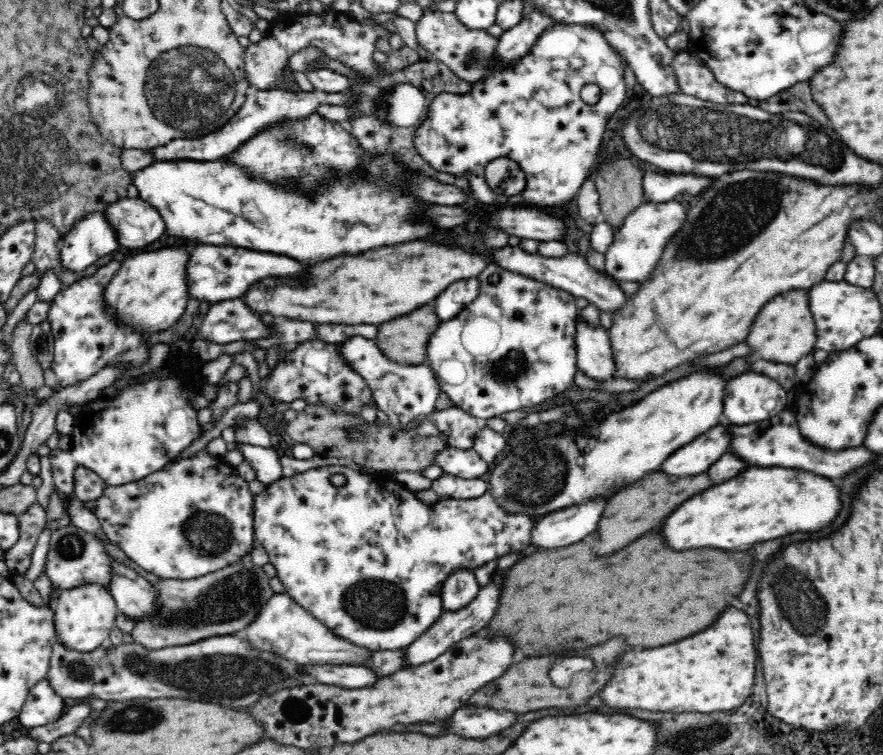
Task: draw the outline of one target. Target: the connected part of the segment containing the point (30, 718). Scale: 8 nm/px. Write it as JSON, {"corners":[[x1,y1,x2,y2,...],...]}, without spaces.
{"corners":[[47,679,40,680,31,689,26,702,22,706,18,719,28,728,54,723,65,712,63,699,54,693]]}

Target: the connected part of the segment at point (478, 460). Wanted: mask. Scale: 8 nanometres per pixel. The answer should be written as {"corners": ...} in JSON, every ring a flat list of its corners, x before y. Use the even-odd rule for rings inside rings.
{"corners":[[447,447,436,456,436,464,442,467,444,473,453,474,465,480,486,478,490,466,474,450,458,450]]}

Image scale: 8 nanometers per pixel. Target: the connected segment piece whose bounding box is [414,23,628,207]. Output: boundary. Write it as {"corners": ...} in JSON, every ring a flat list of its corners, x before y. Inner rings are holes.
{"corners":[[558,23,542,33,542,36,538,38,538,42,532,46,529,52,516,61,516,66,514,66,514,68,496,72,496,74,492,74,488,80,476,82,468,94,450,94,449,92,442,92,442,94,434,96,434,100,431,101,426,108,426,116,420,124,417,125,414,143,416,143,416,147,418,147,418,153,422,155,425,161,428,161,428,163,432,165,432,168,438,171,466,177,470,183,469,188,472,192,472,196,482,203,486,203,490,206,498,204,509,206,518,203,530,203,539,205,540,207,562,205,570,200,576,192,579,192,580,188,582,188,582,184,588,179,590,167,596,158,596,153,599,152,598,148,600,148,600,142,603,142,607,135,606,124,608,124,608,121,614,116,614,112,618,110,618,106,620,106,624,98,626,98,627,89,624,84,624,71,626,68,628,68,628,64,624,61,624,57,608,43,608,39,604,37,604,31,600,31,600,28,596,27,596,25],[586,84,596,84,596,86,600,87,600,98,597,103,587,104,582,101,580,89,582,86,586,86],[500,157,508,157,510,160,517,162,524,171,527,181,525,187,518,194,508,196,505,194,496,194,485,180,485,168,487,164,490,164,492,160]]}

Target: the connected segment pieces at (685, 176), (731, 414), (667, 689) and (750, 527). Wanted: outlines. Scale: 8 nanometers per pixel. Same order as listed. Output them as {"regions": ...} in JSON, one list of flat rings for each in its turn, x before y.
{"regions":[[[650,171,642,178,644,198,648,203,650,201,662,203,672,201,682,194,698,196,710,188,713,179,706,175,698,175,698,173,666,171,660,174]],[[746,372,726,382,728,394,724,396,724,418,732,424,752,424,776,416,786,408,788,396,774,380]],[[728,608,718,622,714,622,708,630,694,634,692,638,668,646,646,648,642,652,628,652,620,660,616,676,599,696,608,706,642,708,654,712,728,712,740,708,740,704,744,704,752,694,758,660,754,644,754,628,748,614,736,608]],[[750,468,736,476,734,480,728,480,724,484,718,484,716,488,710,488,708,492,688,500,688,504,682,504,664,526,664,534,668,542,676,550,686,548,700,548,700,546,714,546,714,548,738,548,738,546,750,546,756,542,776,540,782,536,788,536,792,532,818,532,828,528,842,512,842,490,830,480,824,480,812,472,800,472,794,468]]]}

